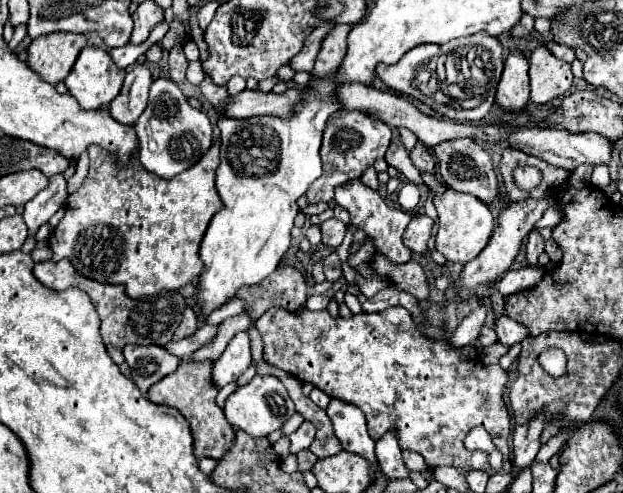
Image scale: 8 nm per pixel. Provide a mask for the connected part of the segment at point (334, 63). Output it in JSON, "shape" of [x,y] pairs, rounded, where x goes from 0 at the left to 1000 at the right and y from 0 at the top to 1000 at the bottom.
{"shape":[[[538,51],[535,67],[522,75],[515,103],[509,112],[509,124],[506,124],[506,140],[502,140],[509,160],[522,160],[541,148],[554,116],[560,63],[563,63],[563,51]]]}

